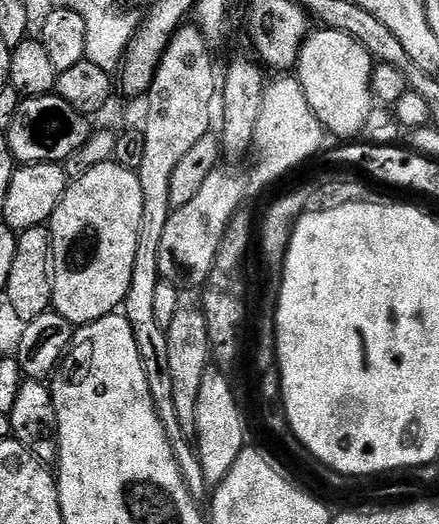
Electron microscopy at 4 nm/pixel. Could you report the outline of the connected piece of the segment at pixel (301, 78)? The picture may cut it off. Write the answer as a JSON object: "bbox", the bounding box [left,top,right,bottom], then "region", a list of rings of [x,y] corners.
{"bbox":[295,28,375,140],"region":[[[317,28],[306,37],[305,43],[301,46],[301,55],[297,58],[295,77],[307,96],[307,104],[311,104],[315,116],[330,135],[338,134],[341,140],[349,140],[360,135],[357,133],[364,128],[365,121],[369,118],[371,79],[374,65],[375,59],[372,54],[367,52],[367,48],[363,48],[363,44],[359,44],[343,32]]]}

